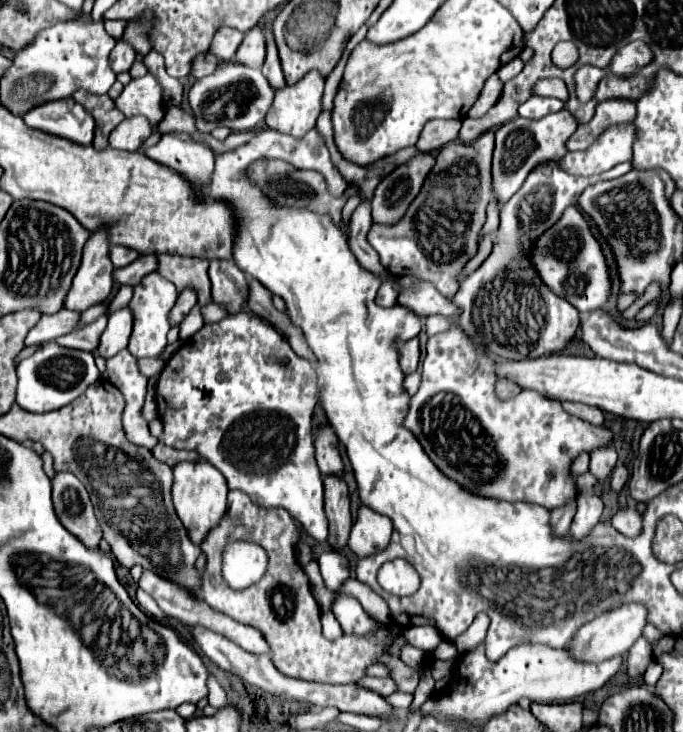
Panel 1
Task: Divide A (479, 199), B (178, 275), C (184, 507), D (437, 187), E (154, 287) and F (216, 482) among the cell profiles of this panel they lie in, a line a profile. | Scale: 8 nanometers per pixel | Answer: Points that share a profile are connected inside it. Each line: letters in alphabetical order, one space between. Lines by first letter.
A D
B
C F
E

